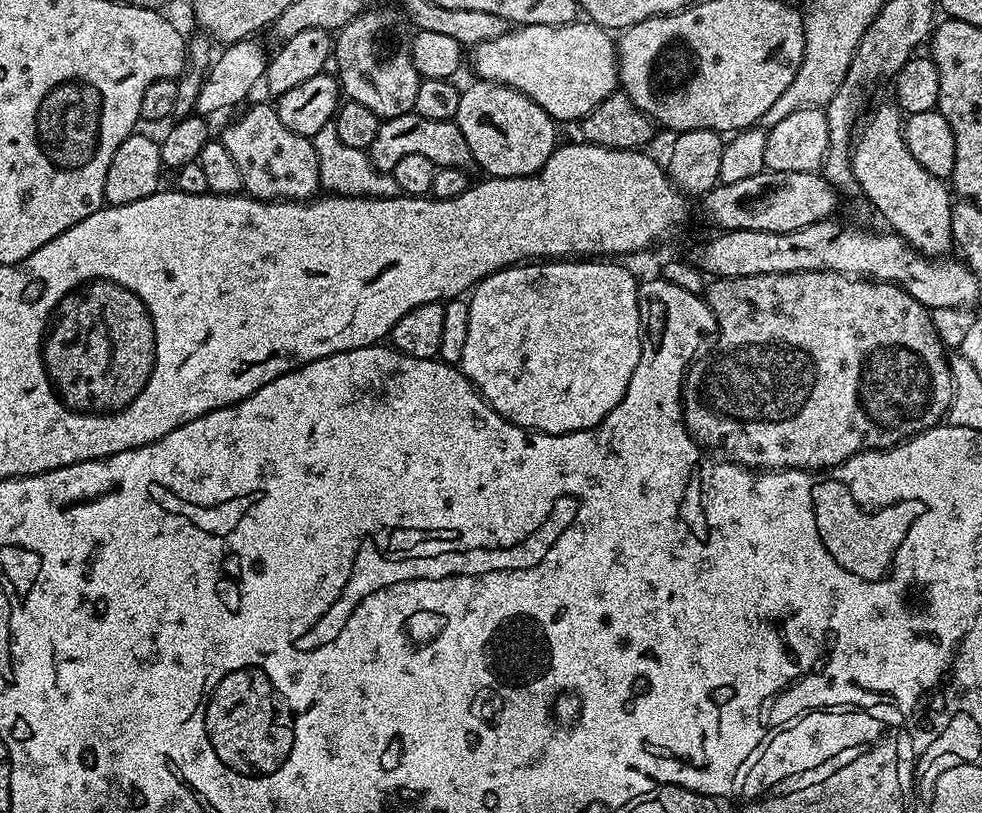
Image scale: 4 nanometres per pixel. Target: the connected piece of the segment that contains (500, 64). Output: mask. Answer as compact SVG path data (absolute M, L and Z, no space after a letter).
M591 22L580 23L563 24L560 28L525 24L513 27L502 34L502 38L475 45L473 52L476 53L473 56L471 53L470 56L470 60L476 63L475 75L481 80L493 80L517 88L522 94L538 102L538 106L542 106L542 110L546 110L546 114L550 114L557 122L579 122L618 88L618 44L613 33Z

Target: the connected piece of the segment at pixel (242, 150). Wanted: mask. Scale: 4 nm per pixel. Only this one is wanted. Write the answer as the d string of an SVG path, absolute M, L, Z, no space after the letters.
M256 104L253 108L245 107L240 117L233 124L228 124L224 128L222 142L226 150L230 150L230 155L234 157L234 162L238 165L238 170L242 174L244 192L252 200L298 200L307 202L321 191L320 175L318 174L318 154L314 150L311 139L302 134L294 134L294 130L288 129L278 118L275 107L269 104Z

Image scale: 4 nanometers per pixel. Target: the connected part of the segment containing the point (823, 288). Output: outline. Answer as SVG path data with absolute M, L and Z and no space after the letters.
M791 272L791 273L790 273L790 274L758 274L758 275L757 275L757 276L726 276L726 277L723 277L723 278L716 278L716 279L713 279L713 280L712 280L712 281L711 281L711 283L709 283L709 284L712 284L712 285L710 285L710 286L709 286L709 288L708 288L708 292L707 292L707 291L706 291L706 299L707 299L707 301L708 301L708 309L709 309L709 310L711 310L711 311L712 311L712 313L713 313L713 314L714 314L714 318L715 318L715 319L716 319L716 327L717 327L717 329L718 329L718 331L717 331L717 332L716 332L716 333L715 333L715 336L714 336L714 341L715 341L715 340L716 340L716 349L714 349L714 350L713 350L713 352L712 352L712 353L710 353L710 354L709 354L709 356L704 356L704 355L701 355L701 356L700 356L700 357L699 357L699 358L697 358L697 359L695 359L695 360L693 360L693 361L692 361L692 363L691 363L691 364L689 364L689 365L688 365L688 373L686 373L686 375L684 375L684 389L683 389L683 390L681 390L681 392L680 392L680 402L681 402L681 404L683 404L683 405L684 405L684 424L685 424L685 425L686 425L686 427L687 427L687 428L688 428L688 432L689 432L689 434L690 434L690 435L692 435L692 436L693 436L693 438L694 438L694 439L695 439L695 440L696 440L696 443L697 443L697 444L699 444L699 445L701 445L701 446L703 446L703 447L704 447L704 448L705 448L705 449L708 449L708 450L716 450L716 449L712 449L712 448L721 448L721 450L722 450L722 451L724 451L724 452L721 452L721 453L723 453L723 455L724 455L724 456L725 456L725 457L727 457L727 459L729 459L729 460L731 460L731 461L732 461L732 463L734 463L734 464L743 464L743 465L744 465L744 467L745 467L745 468L754 468L754 469L757 469L757 470L775 470L775 469L778 469L778 468L807 468L807 469L809 469L809 470L827 470L827 469L830 469L830 468L832 468L832 467L834 467L834 466L835 466L835 465L836 465L836 464L841 464L841 463L842 463L842 462L846 462L846 461L847 461L847 460L848 460L848 459L850 459L850 458L851 458L851 457L852 457L852 456L853 456L853 455L854 455L854 454L858 454L858 453L859 453L859 452L875 452L875 451L877 451L877 450L879 450L879 449L882 449L882 448L890 448L890 447L893 447L893 446L895 446L895 445L898 445L898 444L903 444L903 443L904 443L904 441L905 441L905 440L909 440L909 438L911 438L911 437L912 437L912 436L916 436L916 435L917 435L917 434L919 434L919 432L925 432L925 431L926 431L926 430L930 430L930 429L931 429L931 428L934 428L934 427L936 427L936 425L937 425L937 424L939 424L939 423L941 423L941 421L943 421L943 420L944 420L944 419L945 419L945 417L947 417L947 414L948 414L948 407L949 407L949 406L951 406L951 400L952 400L952 388L953 388L953 384L952 384L952 374L951 374L951 366L950 366L950 364L949 364L949 357L950 357L950 356L949 356L949 353L948 353L948 352L946 352L946 353L944 353L944 344L943 344L943 342L942 342L942 341L940 341L940 336L939 336L939 334L938 334L938 333L936 333L936 328L935 328L935 326L934 326L934 325L932 325L932 320L931 320L931 318L930 318L930 317L928 317L928 316L931 316L931 315L930 315L930 312L929 312L929 309L927 309L927 308L925 308L925 307L924 307L924 305L923 305L923 304L919 304L919 302L918 302L918 301L917 301L917 300L915 300L915 299L914 299L914 297L913 297L913 296L911 296L911 294L910 294L910 293L908 293L908 292L907 292L907 290L905 290L905 288L900 288L900 287L899 287L899 286L898 286L898 285L897 285L897 284L885 284L885 283L883 283L883 282L881 282L881 281L879 281L879 280L869 280L869 279L867 279L867 278L853 278L853 277L850 277L850 276L844 276L844 275L843 275L843 273L841 273L841 272Z

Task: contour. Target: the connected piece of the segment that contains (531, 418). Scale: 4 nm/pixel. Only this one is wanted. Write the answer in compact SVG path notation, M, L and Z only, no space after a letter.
M560 258L555 262L525 262L523 264L513 264L510 268L503 268L497 272L491 272L484 280L480 281L475 288L471 289L470 299L468 300L468 309L470 310L470 331L466 338L466 346L462 350L462 358L458 365L464 377L473 384L484 396L484 401L490 405L498 414L502 414L502 418L509 420L511 424L516 424L519 428L526 428L529 432L545 432L546 434L566 434L567 432L582 432L586 428L593 428L595 424L600 424L606 418L606 414L610 414L610 410L614 410L614 406L618 406L618 402L622 402L622 398L626 394L626 390L630 386L630 378L634 374L634 366L638 366L640 361L640 342L642 333L640 330L640 299L638 298L638 280L632 277L632 272L628 268L623 268L620 262L597 262L592 258Z

